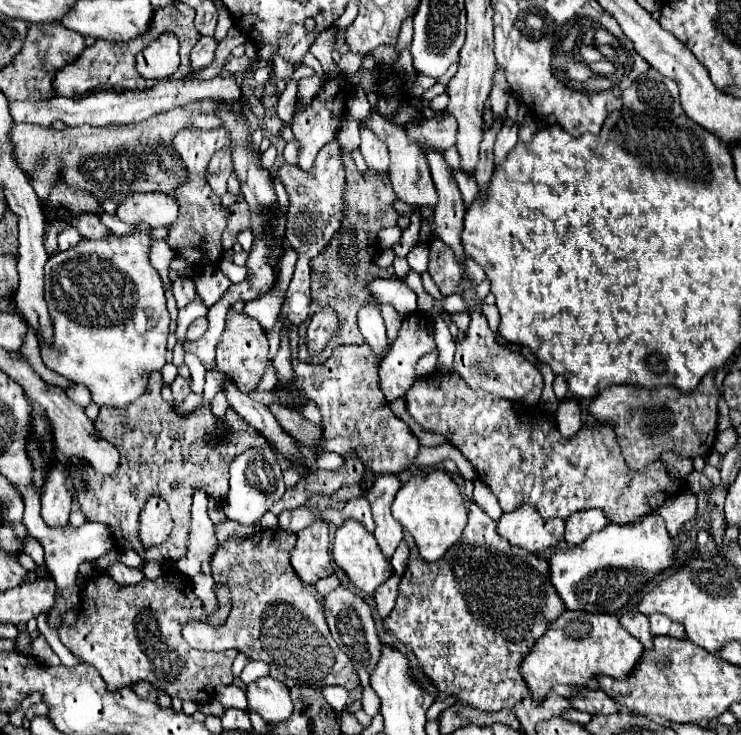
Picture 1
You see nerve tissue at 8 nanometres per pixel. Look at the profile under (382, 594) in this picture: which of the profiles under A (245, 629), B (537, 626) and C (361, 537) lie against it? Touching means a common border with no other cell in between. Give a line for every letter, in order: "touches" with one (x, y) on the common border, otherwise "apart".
A: apart
B: touches (394, 601)
C: touches (379, 587)

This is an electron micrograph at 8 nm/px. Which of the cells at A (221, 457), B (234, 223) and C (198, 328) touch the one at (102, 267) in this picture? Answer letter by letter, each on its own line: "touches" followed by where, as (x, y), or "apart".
A: touches (148, 380)
B: apart
C: apart

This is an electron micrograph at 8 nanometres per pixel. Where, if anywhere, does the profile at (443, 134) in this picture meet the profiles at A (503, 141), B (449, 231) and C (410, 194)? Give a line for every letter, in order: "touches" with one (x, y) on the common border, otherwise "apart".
A: apart
B: touches (434, 151)
C: touches (411, 141)

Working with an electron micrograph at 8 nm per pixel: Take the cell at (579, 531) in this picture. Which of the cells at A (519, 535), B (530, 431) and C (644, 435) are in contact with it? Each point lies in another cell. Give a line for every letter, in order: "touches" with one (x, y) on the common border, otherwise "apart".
A: touches (564, 531)
B: touches (590, 508)
C: apart

